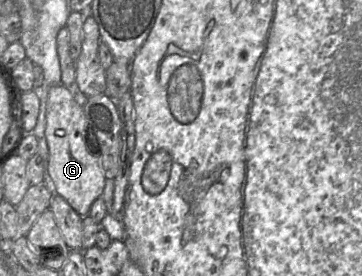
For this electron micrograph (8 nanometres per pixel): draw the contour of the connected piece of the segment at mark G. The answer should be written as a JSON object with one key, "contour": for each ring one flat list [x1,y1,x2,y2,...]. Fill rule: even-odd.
{"contour":[[54,85,48,90,45,115,45,138,48,146,47,173,51,179,53,193,61,196,80,216,85,217,89,214,94,201,102,198,106,177,99,155,92,155,86,148,86,133,89,127,82,106,82,97,76,92,75,87]]}

